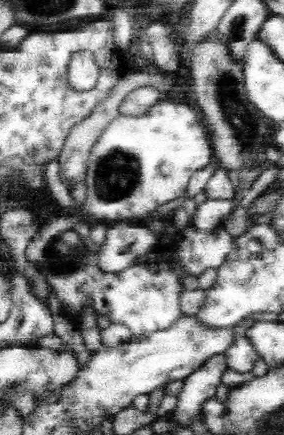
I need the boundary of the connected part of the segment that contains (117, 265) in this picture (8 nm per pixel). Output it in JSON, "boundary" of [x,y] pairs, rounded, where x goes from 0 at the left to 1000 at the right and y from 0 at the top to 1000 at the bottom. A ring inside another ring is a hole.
{"boundary":[[[412,513],[380,522],[373,552],[342,572],[342,614],[363,628],[419,628],[461,614],[489,589],[525,582],[549,561],[553,549],[525,524]]]}

